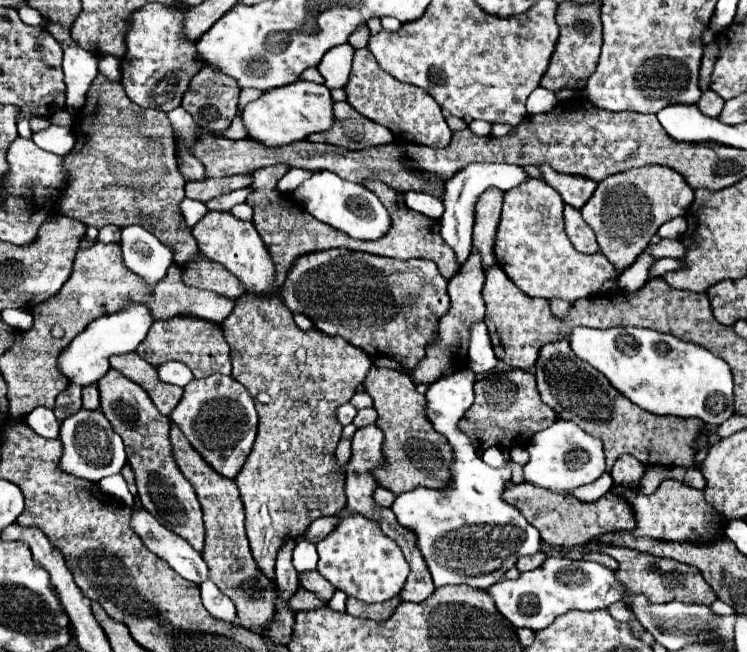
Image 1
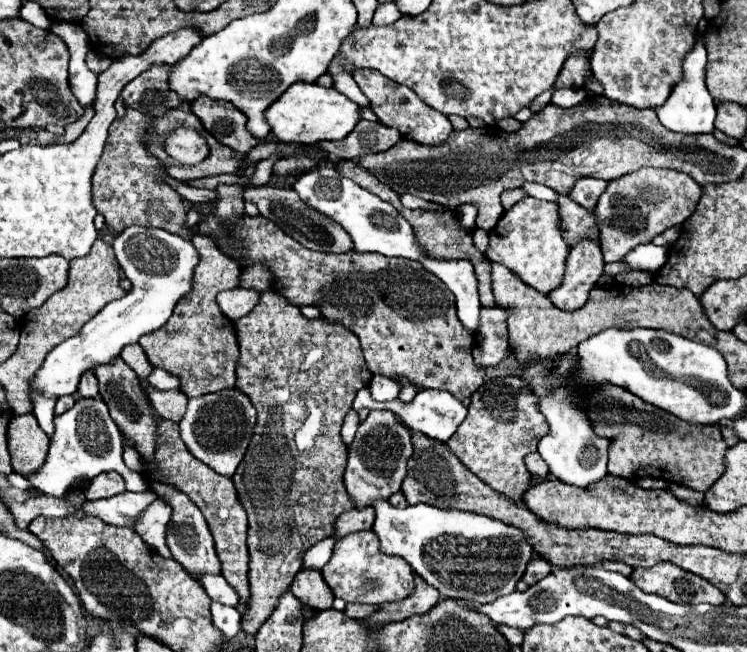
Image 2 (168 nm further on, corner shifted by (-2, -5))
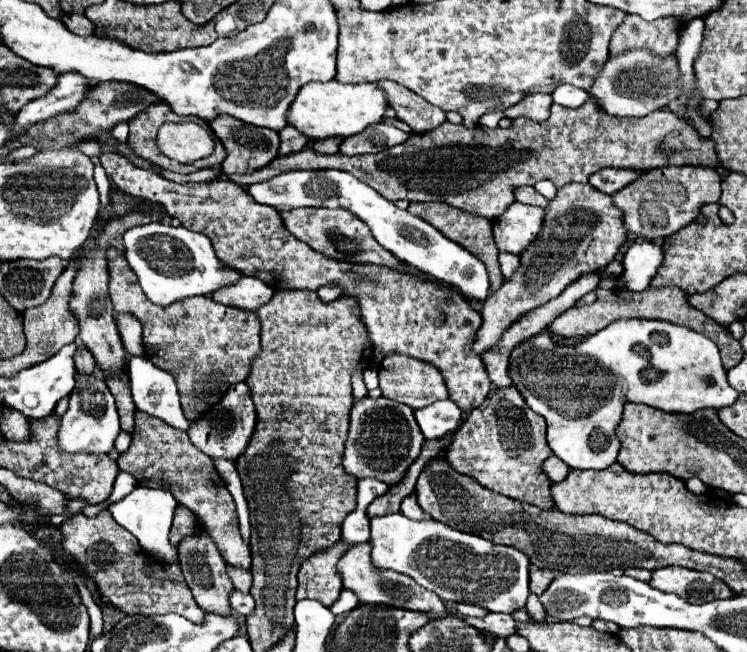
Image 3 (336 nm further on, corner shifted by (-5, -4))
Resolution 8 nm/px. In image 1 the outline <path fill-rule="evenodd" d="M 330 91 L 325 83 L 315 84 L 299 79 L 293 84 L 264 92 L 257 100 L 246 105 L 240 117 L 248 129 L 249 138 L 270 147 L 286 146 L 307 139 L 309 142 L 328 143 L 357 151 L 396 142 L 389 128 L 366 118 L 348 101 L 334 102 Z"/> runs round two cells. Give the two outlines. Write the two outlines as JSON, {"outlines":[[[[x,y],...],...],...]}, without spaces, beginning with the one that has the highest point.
{"outlines":[[[[297,80],[264,92],[262,96],[246,105],[240,112],[249,138],[266,146],[286,146],[298,140],[305,140],[310,134],[331,130],[334,125],[334,100],[325,83],[315,84],[307,80]]],[[[348,101],[335,102],[334,115],[331,130],[310,134],[307,140],[353,151],[396,142],[389,128],[366,118],[348,104]]]]}

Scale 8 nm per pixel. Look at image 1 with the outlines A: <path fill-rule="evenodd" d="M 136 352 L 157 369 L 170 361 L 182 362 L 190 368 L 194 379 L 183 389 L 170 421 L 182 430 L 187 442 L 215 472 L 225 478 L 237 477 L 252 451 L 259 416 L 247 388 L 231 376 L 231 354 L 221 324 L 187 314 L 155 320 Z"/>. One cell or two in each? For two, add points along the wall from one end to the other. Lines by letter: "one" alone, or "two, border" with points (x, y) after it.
A: two, border (230, 375), (217, 372), (194, 379)

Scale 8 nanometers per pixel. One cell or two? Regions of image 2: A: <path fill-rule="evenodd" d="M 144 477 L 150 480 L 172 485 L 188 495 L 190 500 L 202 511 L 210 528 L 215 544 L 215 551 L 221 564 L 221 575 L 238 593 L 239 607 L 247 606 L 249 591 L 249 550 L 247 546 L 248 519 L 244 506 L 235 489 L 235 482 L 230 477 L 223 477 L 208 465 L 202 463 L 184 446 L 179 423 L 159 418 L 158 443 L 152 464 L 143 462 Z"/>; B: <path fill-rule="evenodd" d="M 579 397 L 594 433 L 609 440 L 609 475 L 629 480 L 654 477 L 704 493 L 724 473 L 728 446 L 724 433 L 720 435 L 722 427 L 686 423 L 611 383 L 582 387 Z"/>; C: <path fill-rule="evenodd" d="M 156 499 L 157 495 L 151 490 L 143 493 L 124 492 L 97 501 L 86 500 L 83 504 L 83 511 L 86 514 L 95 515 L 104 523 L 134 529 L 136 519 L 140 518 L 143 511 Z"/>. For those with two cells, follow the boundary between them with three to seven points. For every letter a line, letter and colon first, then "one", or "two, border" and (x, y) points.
A: one
B: one
C: one

